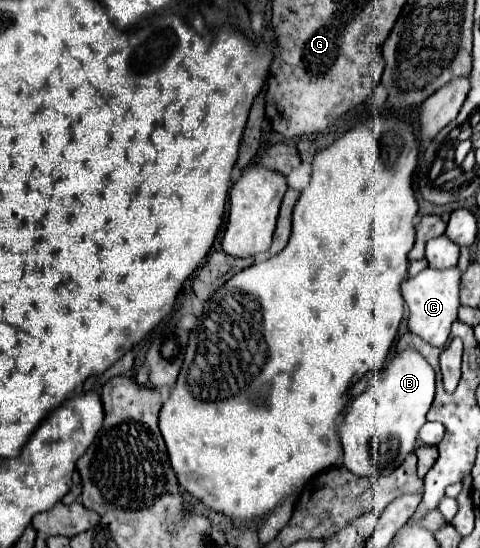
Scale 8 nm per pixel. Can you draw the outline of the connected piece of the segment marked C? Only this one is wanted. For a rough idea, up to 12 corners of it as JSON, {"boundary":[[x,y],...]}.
{"boundary":[[425,268],[401,284],[407,326],[445,346],[463,272]]}

